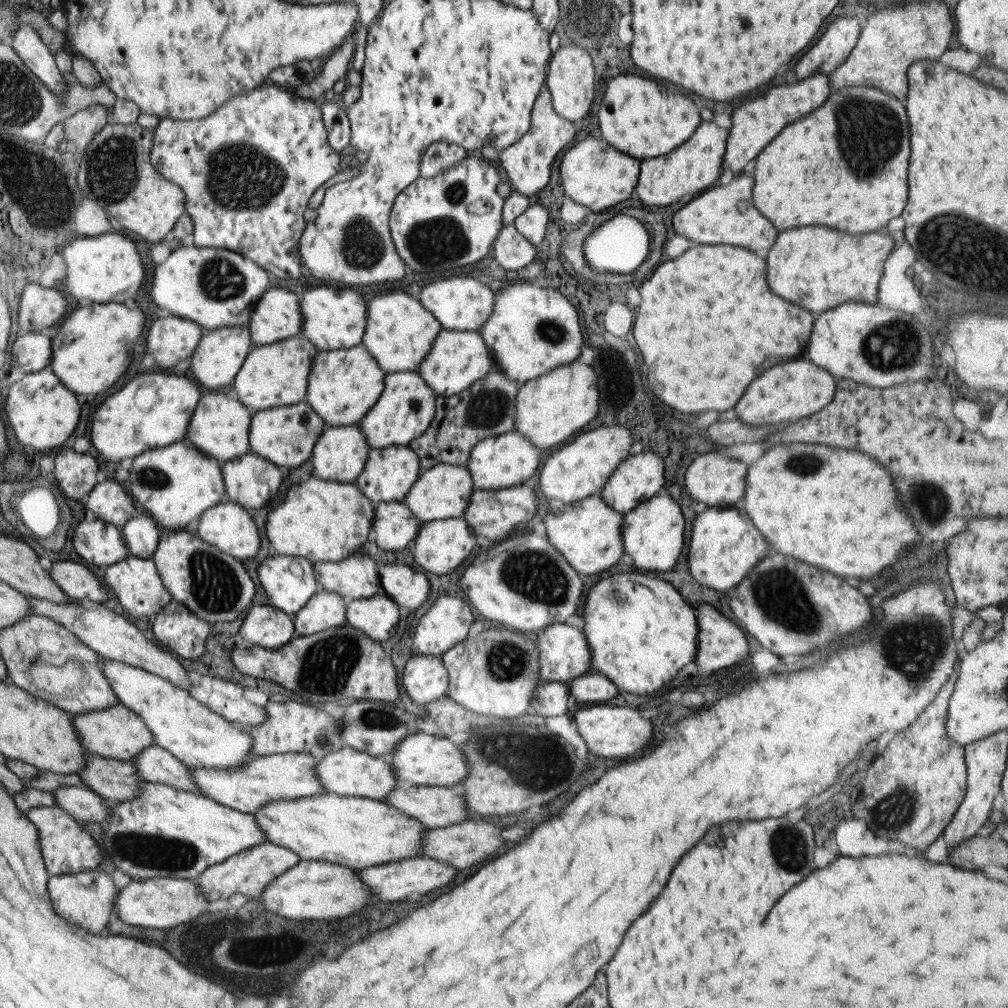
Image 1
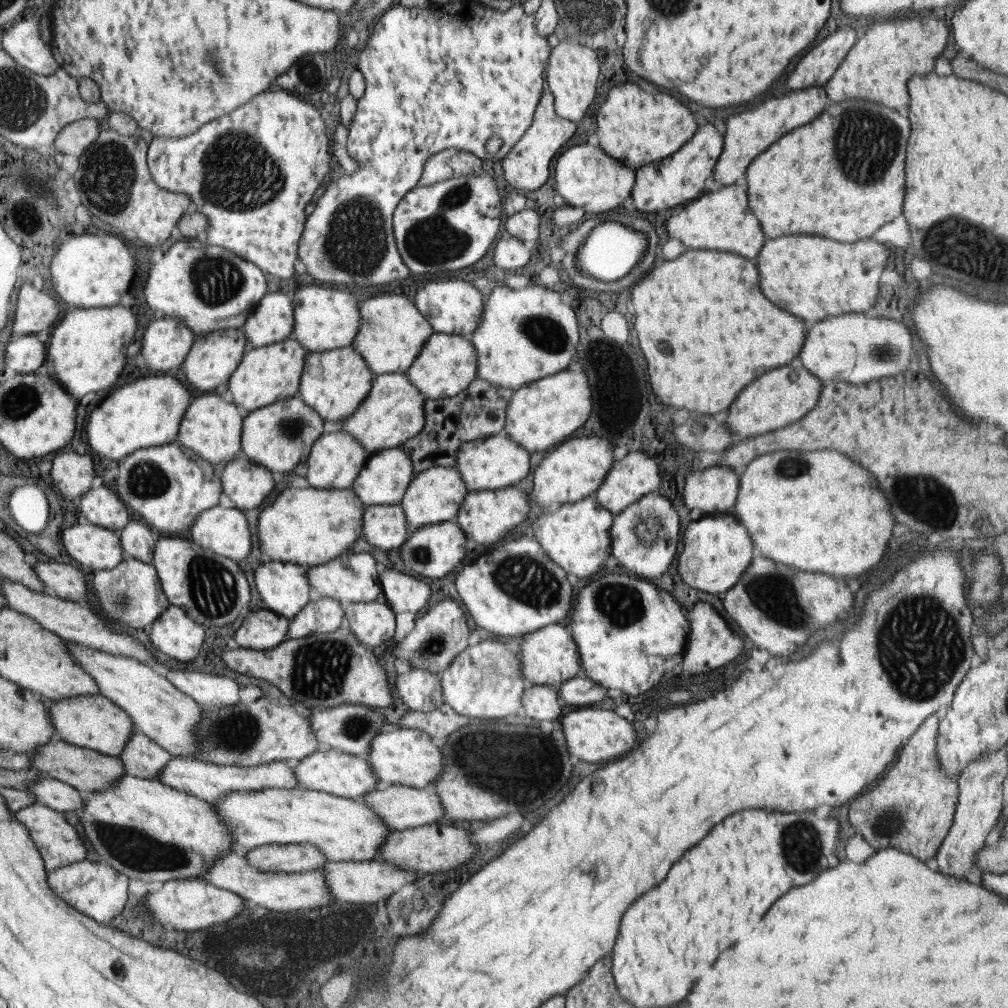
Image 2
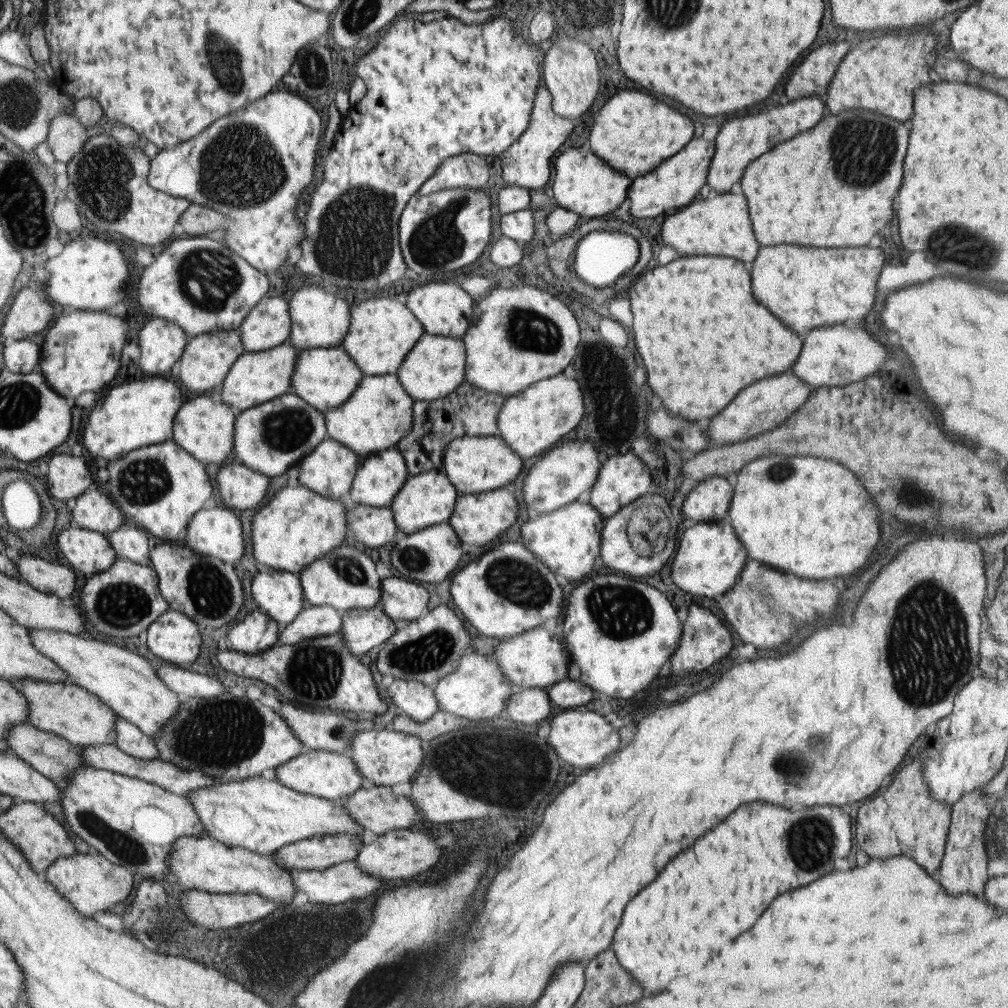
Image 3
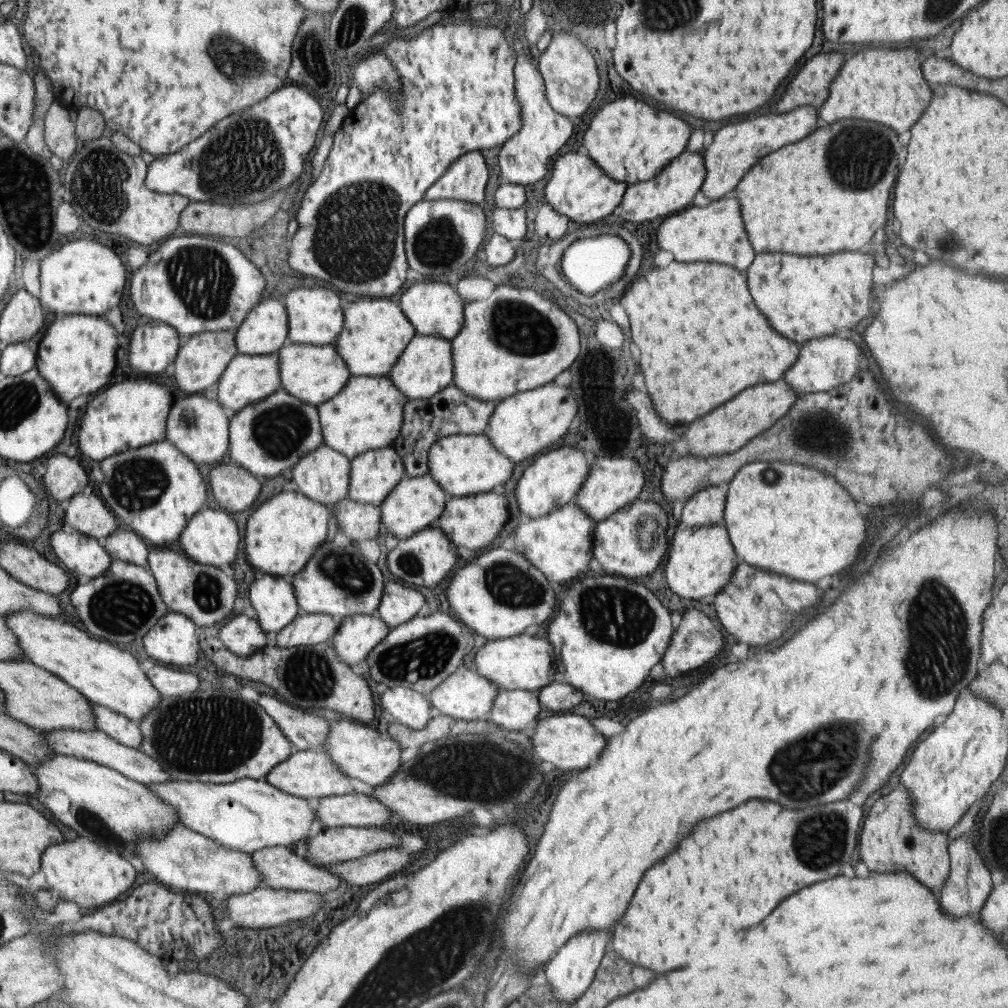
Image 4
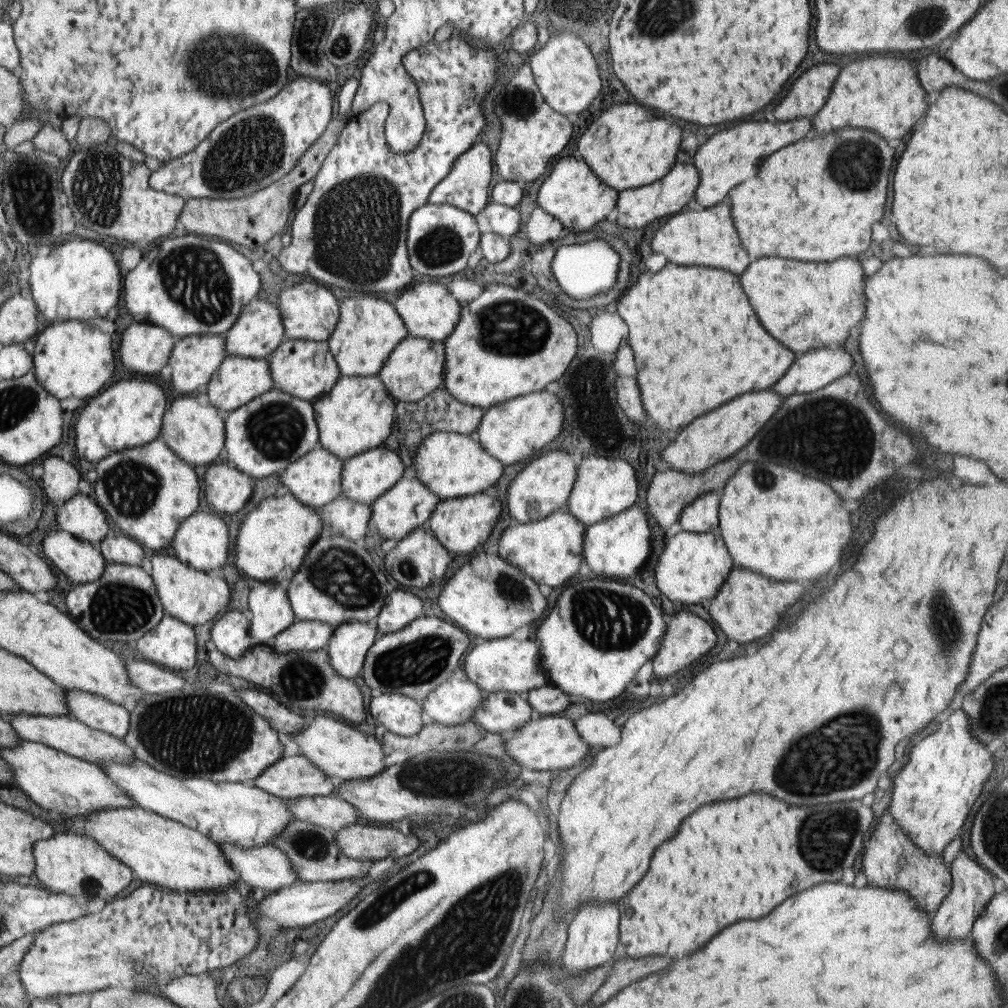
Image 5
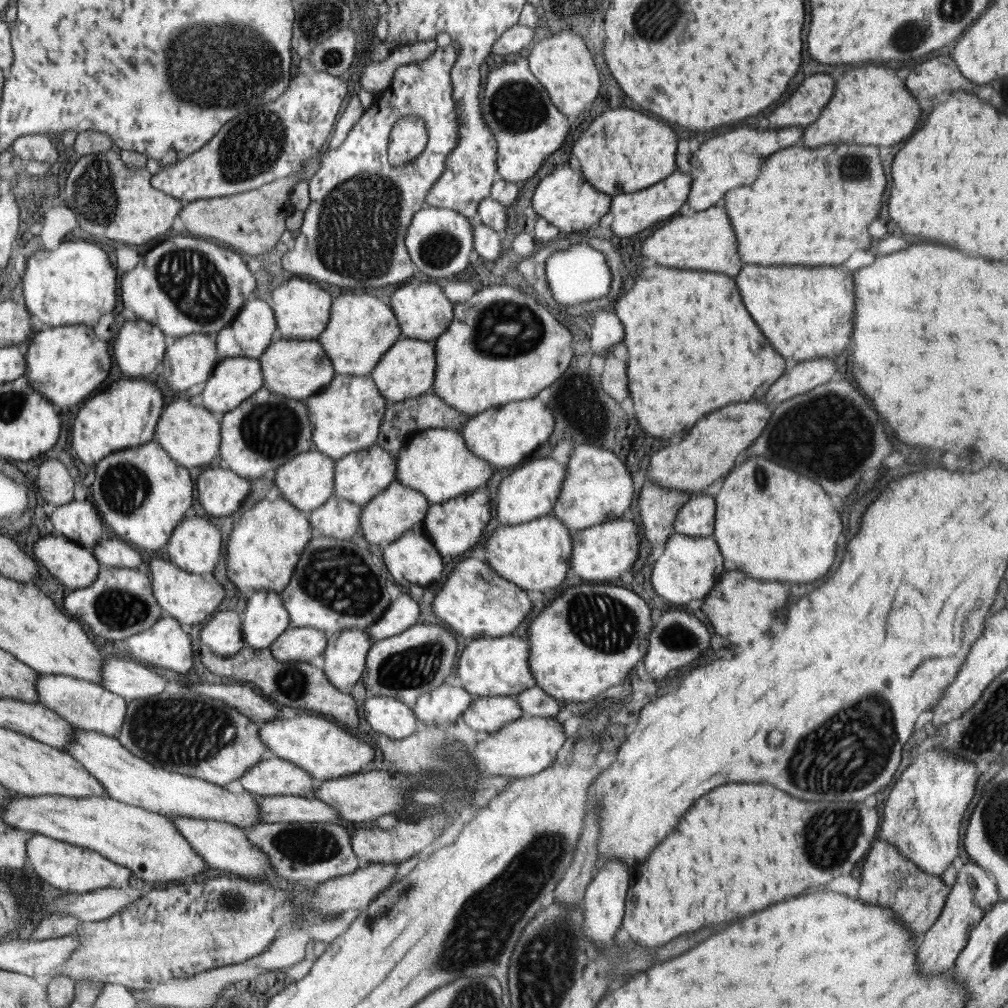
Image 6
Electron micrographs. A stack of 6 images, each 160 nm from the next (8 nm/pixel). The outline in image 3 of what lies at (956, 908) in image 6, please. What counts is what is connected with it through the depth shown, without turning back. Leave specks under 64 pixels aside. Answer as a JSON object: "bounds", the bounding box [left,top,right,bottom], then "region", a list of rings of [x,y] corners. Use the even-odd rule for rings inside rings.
{"bounds":[938,788,998,900],"region":[[[981,788],[967,792],[951,809],[951,825],[947,836],[945,853],[939,868],[938,882],[952,896],[973,894],[985,900],[985,884],[988,878],[988,857],[984,847],[984,832],[990,818],[993,802],[998,798],[984,799]]]}

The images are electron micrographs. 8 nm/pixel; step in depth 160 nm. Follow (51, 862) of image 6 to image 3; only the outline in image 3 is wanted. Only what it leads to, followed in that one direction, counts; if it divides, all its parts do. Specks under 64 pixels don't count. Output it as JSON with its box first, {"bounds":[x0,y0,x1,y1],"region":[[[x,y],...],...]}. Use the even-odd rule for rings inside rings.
{"bounds":[45,850,134,918],"region":[[[94,850],[88,854],[78,853],[59,858],[49,866],[45,877],[88,918],[96,912],[116,911],[120,902],[126,900],[134,888],[128,868],[110,862],[103,854]]]}

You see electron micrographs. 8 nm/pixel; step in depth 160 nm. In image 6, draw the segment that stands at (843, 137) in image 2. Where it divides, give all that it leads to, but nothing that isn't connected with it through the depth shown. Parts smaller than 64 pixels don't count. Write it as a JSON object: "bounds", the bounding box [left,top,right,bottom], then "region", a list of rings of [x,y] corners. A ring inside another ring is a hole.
{"bounds":[721,144,888,266],"region":[[[794,144],[788,150],[774,152],[762,166],[762,174],[752,186],[734,188],[724,195],[721,202],[728,213],[738,240],[738,254],[742,264],[760,266],[800,265],[838,266],[850,258],[852,252],[868,248],[871,235],[868,226],[874,222],[882,208],[882,198],[888,180],[884,166],[880,164],[880,150],[865,144],[824,144],[822,148],[806,150],[801,144]]]}

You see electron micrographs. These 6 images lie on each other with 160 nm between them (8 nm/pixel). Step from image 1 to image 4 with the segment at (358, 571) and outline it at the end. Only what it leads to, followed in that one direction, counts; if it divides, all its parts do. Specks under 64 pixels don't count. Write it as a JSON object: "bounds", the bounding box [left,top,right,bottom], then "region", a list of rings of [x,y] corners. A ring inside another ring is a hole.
{"bounds":[290,539,384,624],"region":[[[329,539],[322,544],[306,566],[290,577],[296,601],[301,612],[310,614],[329,614],[338,624],[346,616],[355,614],[375,614],[378,604],[382,601],[384,578],[376,564],[366,560],[354,545],[335,546]],[[360,562],[360,572],[358,572]]]}

